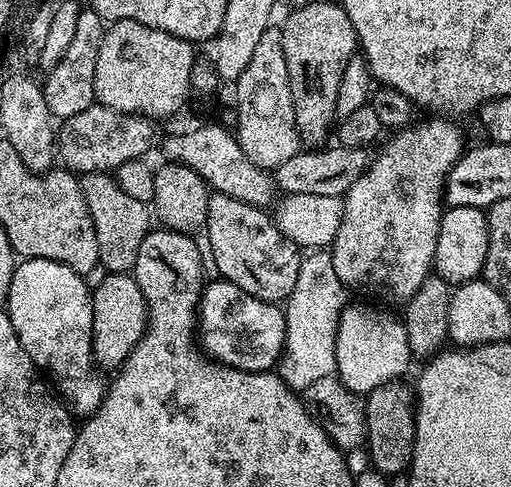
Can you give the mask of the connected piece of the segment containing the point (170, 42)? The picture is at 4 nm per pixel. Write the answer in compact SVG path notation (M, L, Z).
M114 21L105 30L105 38L99 47L99 59L95 63L95 98L100 104L115 111L137 113L141 117L158 119L169 117L181 109L181 104L191 97L191 69L199 59L193 54L194 42L184 41L181 37L147 27L138 21Z

